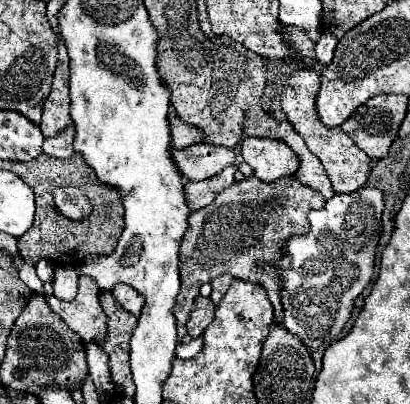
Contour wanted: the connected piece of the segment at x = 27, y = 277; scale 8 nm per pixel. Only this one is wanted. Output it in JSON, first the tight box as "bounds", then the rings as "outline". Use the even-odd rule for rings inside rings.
{"bounds":[17,261,43,293],"outline":[[[23,261],[23,265],[17,265],[17,269],[19,269],[21,281],[23,281],[31,291],[37,291],[37,293],[43,291],[43,283],[41,283],[41,279],[37,277],[35,265],[33,265],[31,261]]]}

